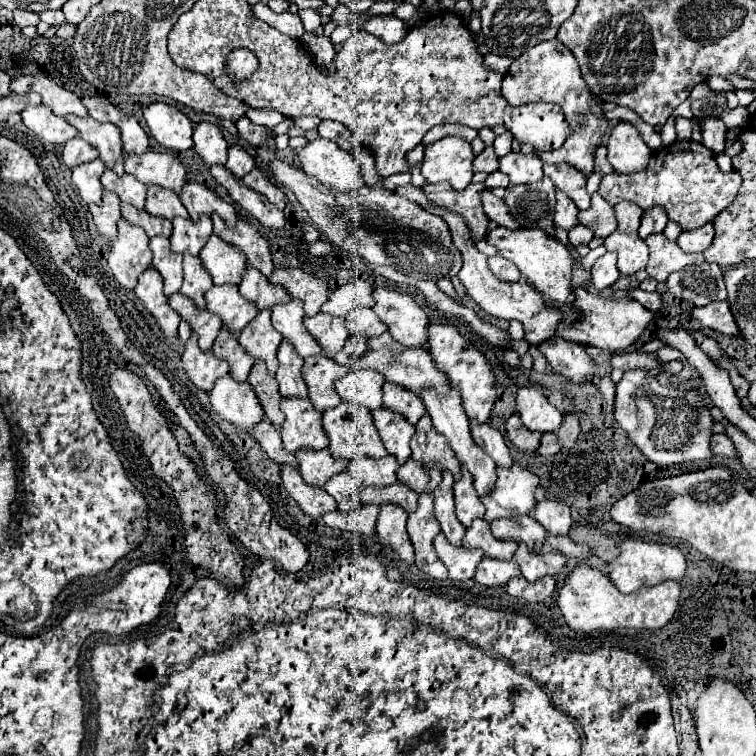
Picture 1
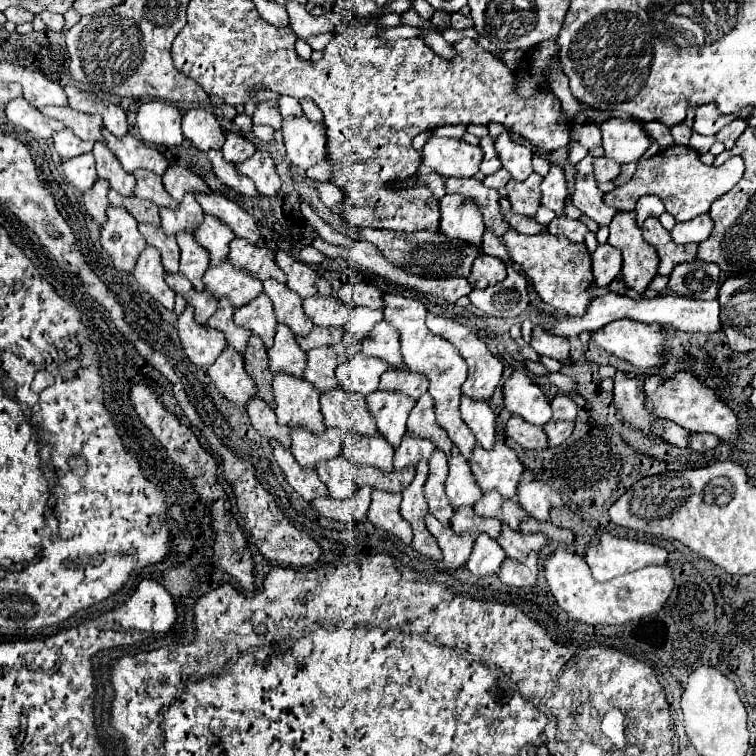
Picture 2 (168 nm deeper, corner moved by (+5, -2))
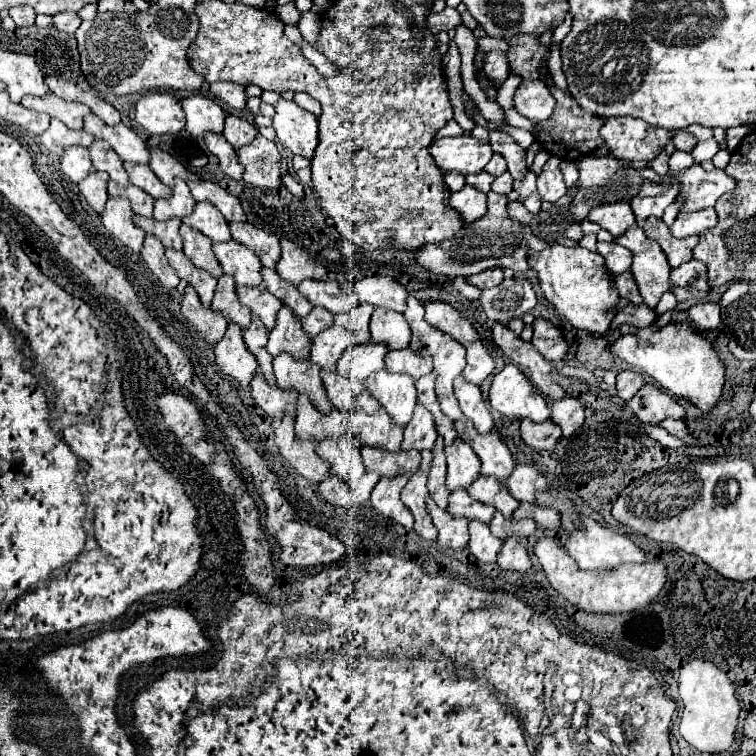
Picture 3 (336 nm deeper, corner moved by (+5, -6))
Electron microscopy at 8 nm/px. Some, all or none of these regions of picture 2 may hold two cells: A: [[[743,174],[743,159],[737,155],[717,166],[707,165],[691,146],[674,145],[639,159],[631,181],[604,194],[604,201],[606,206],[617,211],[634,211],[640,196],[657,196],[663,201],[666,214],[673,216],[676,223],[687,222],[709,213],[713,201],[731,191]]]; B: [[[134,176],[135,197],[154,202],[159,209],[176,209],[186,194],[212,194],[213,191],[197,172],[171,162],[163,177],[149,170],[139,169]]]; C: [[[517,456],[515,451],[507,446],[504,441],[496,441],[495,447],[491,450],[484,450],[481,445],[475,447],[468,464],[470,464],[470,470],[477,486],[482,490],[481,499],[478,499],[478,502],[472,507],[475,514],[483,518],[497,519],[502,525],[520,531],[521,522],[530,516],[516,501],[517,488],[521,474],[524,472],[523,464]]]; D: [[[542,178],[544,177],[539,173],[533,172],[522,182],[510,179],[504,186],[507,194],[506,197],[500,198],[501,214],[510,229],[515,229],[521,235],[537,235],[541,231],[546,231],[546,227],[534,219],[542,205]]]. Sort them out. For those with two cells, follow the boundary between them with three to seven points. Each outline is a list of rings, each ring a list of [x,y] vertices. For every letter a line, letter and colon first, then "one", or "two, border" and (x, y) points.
A: one
B: two, border (162, 177), (164, 189), (178, 203)
C: two, border (482, 493), (495, 490), (503, 498), (515, 499)
D: two, border (506, 196), (510, 206), (517, 213), (533, 218)

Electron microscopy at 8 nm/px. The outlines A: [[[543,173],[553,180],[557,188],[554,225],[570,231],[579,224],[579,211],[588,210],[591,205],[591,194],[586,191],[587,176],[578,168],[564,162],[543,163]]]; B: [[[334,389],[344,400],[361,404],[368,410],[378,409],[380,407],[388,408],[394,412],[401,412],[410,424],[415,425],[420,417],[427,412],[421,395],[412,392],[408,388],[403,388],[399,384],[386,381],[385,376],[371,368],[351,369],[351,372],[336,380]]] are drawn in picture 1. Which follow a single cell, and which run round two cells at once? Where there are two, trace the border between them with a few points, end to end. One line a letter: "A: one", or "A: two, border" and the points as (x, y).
A: two, border (557, 190), (563, 191), (579, 210)
B: two, border (387, 381), (382, 385), (383, 406)

